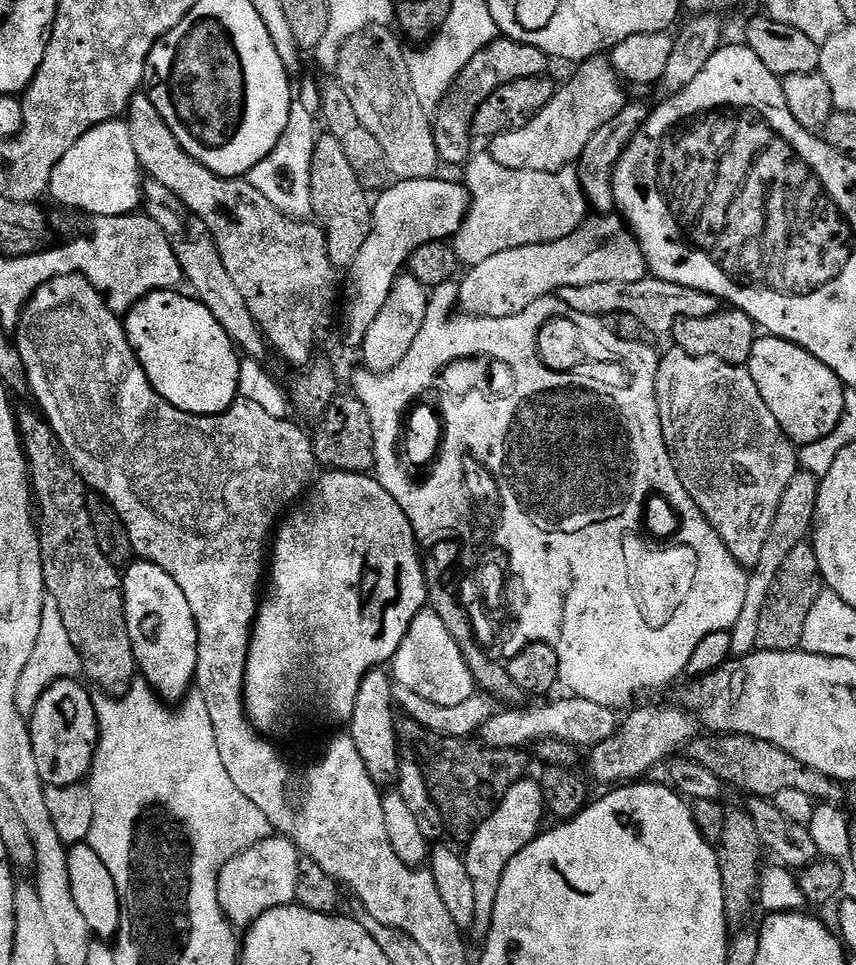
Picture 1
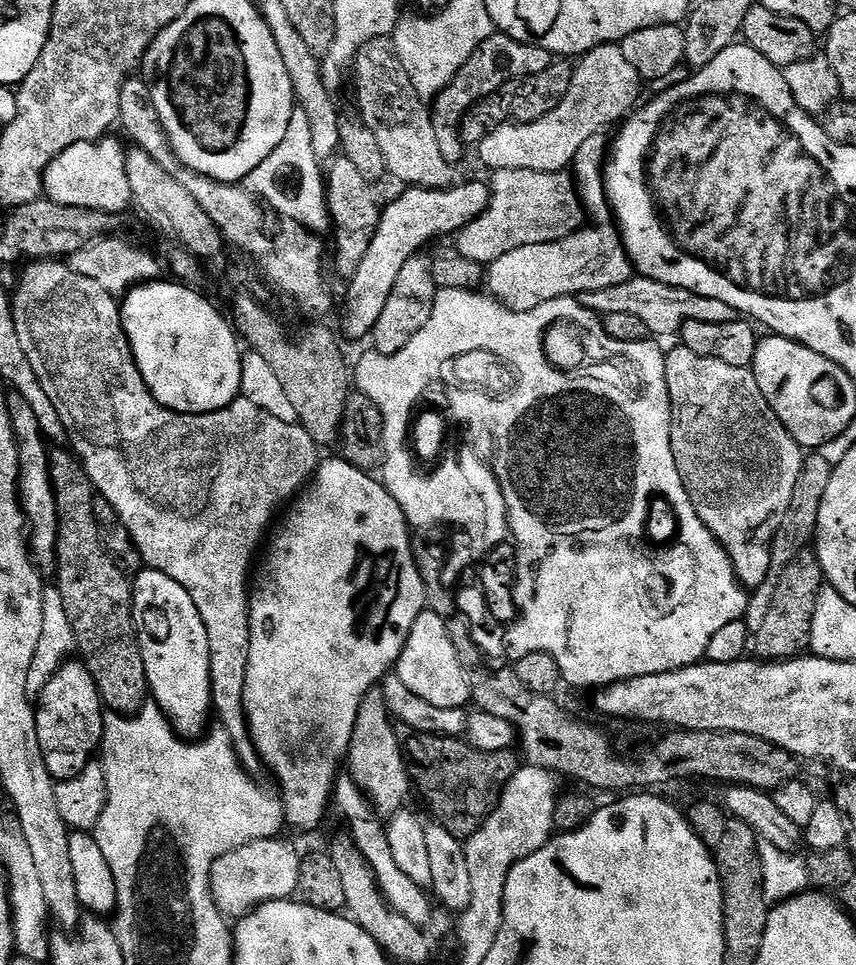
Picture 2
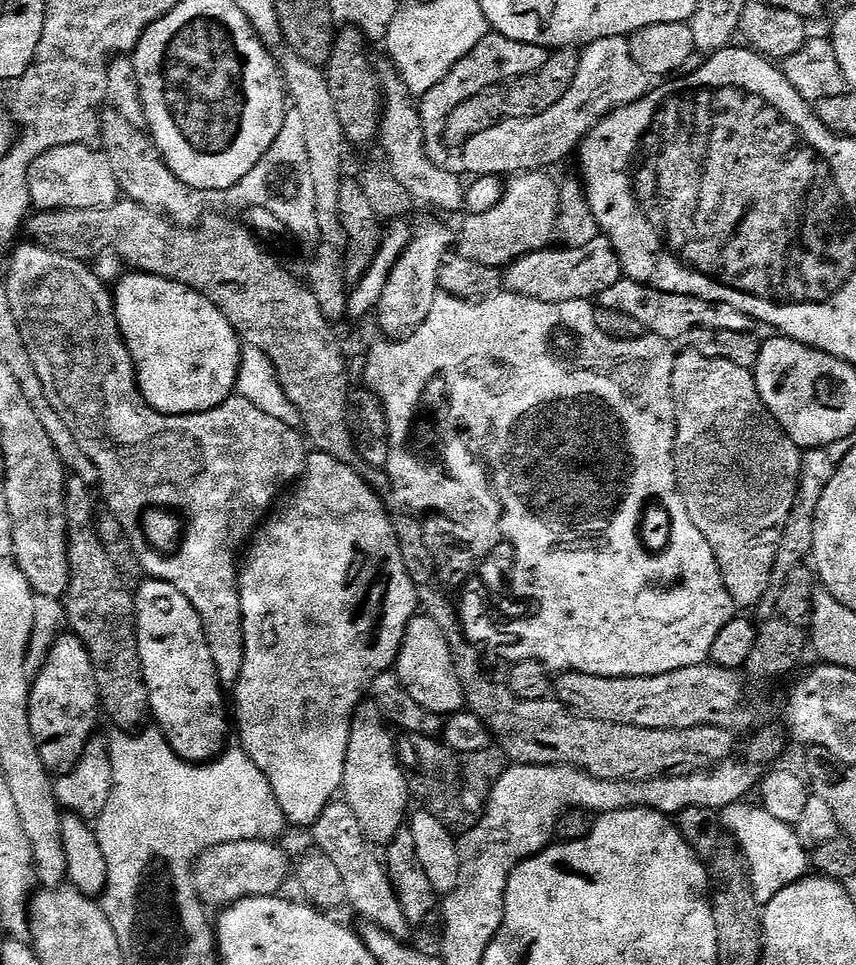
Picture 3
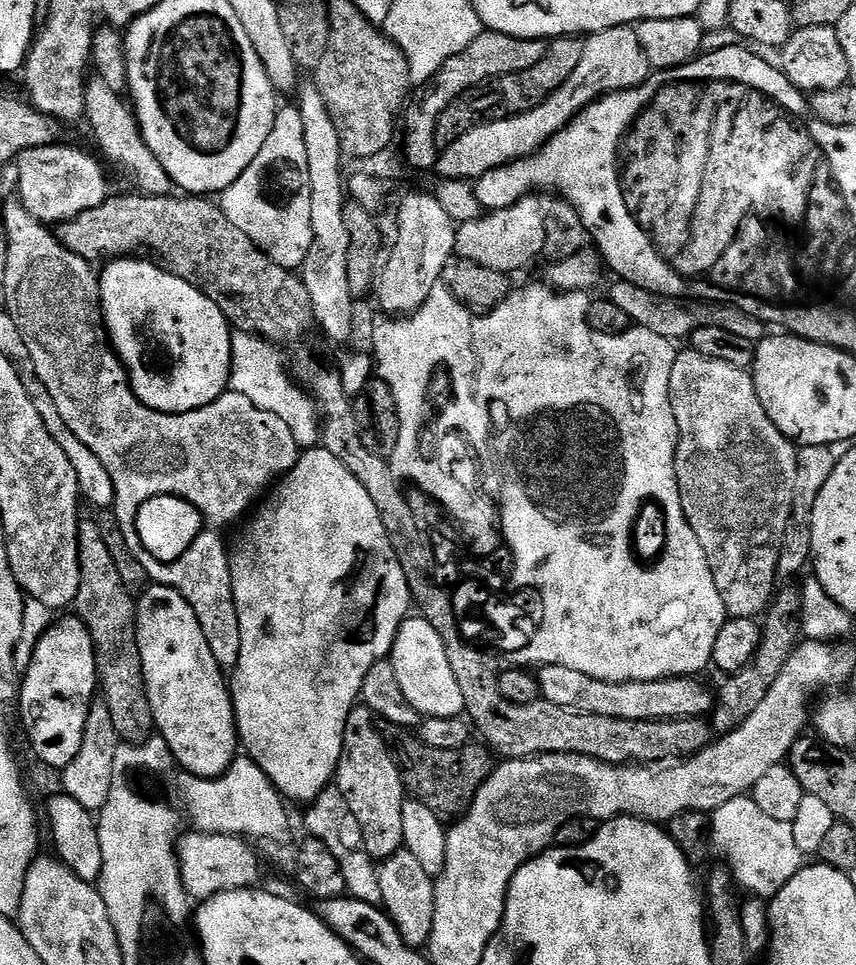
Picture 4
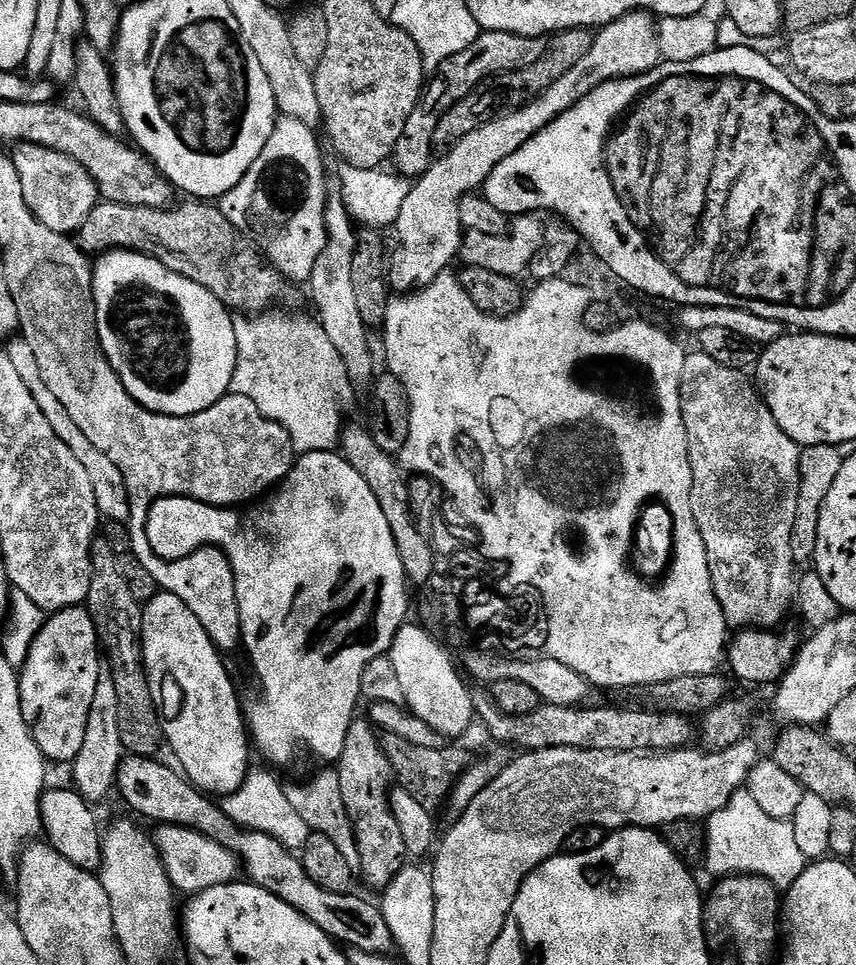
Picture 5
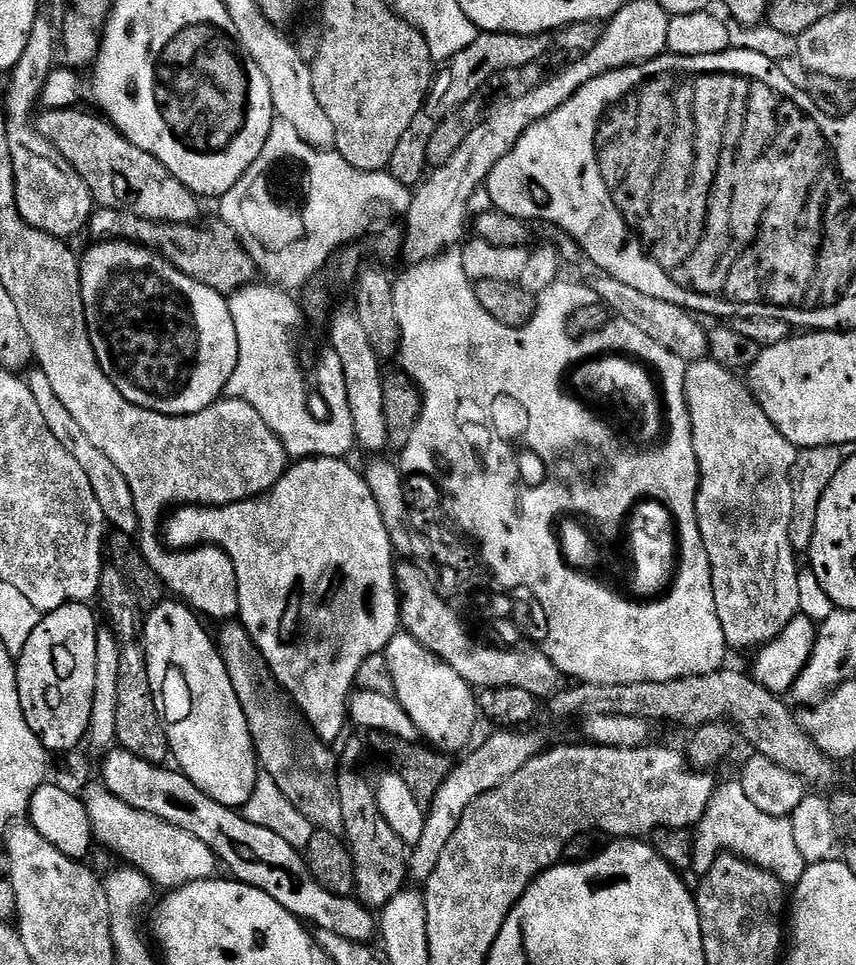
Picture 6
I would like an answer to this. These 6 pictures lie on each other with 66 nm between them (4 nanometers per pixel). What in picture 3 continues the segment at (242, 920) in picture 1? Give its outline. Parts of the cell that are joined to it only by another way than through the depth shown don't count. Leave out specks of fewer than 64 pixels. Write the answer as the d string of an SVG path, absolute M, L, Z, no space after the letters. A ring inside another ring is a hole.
M243 840L209 848L201 854L196 865L196 889L200 891L200 901L209 909L223 910L246 898L277 895L284 879L290 876L288 856L278 845L266 840Z

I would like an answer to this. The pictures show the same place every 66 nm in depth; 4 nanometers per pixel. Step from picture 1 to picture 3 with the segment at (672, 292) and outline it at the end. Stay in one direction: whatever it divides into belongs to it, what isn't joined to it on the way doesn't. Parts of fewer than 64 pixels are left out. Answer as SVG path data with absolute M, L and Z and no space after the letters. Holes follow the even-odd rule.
M627 278L614 282L610 290L602 290L598 304L610 310L620 310L630 314L636 321L642 322L645 333L660 336L669 342L683 341L693 328L734 330L735 332L752 332L754 328L752 317L742 314L742 310L734 310L734 306L726 306L686 294L670 294Z

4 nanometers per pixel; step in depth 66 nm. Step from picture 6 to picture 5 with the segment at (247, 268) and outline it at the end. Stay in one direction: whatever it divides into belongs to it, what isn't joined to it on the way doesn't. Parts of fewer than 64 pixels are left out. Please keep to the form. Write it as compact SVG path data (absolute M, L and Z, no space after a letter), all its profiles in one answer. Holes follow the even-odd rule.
M100 202L94 210L90 210L90 218L82 222L80 231L74 239L85 254L103 254L113 250L121 252L140 252L143 256L162 262L174 274L182 274L182 278L190 278L190 282L198 282L218 302L222 302L229 310L240 314L256 314L261 310L271 309L279 300L288 296L290 282L288 279L264 259L259 247L239 228L234 227L226 219L224 213L212 202L184 202L170 208L147 208L146 206L126 206L111 202Z

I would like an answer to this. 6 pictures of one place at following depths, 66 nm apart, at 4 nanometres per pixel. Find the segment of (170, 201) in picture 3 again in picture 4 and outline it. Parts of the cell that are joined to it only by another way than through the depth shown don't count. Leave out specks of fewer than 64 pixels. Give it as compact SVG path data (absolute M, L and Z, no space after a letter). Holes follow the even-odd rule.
M99 78L89 79L86 124L92 127L92 136L105 156L117 164L136 183L135 191L146 196L166 196L173 191L172 179L166 174L162 162L154 158L154 150L146 146L146 138L136 120L136 113L121 93L110 90Z

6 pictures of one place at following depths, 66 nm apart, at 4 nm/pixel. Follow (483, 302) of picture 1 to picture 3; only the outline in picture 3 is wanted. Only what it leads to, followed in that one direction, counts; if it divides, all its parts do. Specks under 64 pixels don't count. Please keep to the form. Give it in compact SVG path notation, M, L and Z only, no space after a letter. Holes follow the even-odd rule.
M601 234L586 246L565 248L549 246L540 252L531 252L507 265L502 272L502 284L511 295L525 296L538 302L570 302L599 298L602 290L610 290L622 278L618 254L607 236Z

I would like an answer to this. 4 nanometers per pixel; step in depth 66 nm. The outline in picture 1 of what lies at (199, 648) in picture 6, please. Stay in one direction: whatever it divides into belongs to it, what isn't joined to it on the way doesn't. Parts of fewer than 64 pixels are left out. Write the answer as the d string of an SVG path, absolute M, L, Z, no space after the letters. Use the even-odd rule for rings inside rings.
M140 560L129 563L126 571L122 576L124 613L139 675L161 700L180 700L193 687L198 666L198 626L190 604L162 566Z

